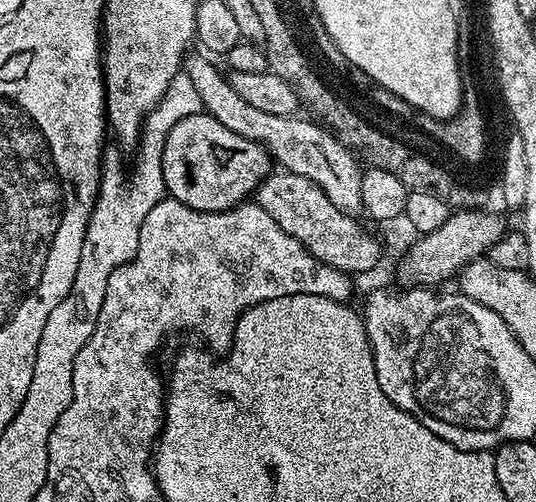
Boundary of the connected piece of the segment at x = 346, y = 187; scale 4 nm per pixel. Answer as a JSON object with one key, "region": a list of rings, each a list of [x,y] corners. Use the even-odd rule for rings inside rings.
{"region":[[[188,54],[185,70],[189,81],[193,81],[193,89],[197,89],[197,97],[201,97],[201,105],[206,114],[212,115],[225,129],[233,129],[233,133],[241,133],[241,137],[249,137],[249,141],[257,141],[266,147],[272,160],[282,170],[292,171],[294,175],[305,177],[322,189],[325,197],[337,205],[337,209],[348,213],[363,211],[361,199],[361,181],[363,171],[356,156],[347,150],[344,143],[339,142],[326,127],[310,118],[299,119],[295,115],[278,115],[264,113],[254,105],[249,105],[245,97],[233,89],[230,78],[222,75],[206,54]]]}

